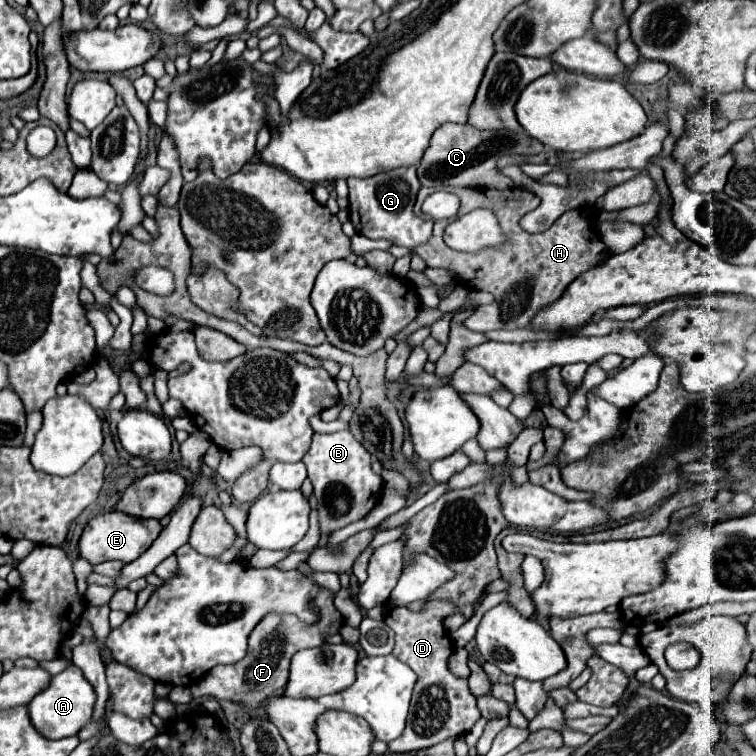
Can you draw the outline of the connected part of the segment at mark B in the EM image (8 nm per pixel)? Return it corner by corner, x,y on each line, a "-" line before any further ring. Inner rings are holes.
315,433
309,451
303,457
309,479
313,481
313,493
319,501
317,513
321,533
333,533
353,521
363,519
381,499
383,479
371,469
369,451
349,433

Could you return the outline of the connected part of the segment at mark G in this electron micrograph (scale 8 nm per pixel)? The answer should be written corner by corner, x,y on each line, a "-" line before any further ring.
401,167
379,173
369,179
349,177
349,219
359,235
369,239
389,239
395,245
415,249
425,243
433,233
433,221
425,223
413,213
415,197
419,191
419,179
415,167

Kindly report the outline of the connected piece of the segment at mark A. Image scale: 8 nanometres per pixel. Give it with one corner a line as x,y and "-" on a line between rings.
69,665
63,673
55,675
45,691
41,691
31,703
29,703
29,715
35,725
35,729
47,737
47,739
63,739
69,735
77,735
93,715
97,695
93,685
83,677
83,671
75,665

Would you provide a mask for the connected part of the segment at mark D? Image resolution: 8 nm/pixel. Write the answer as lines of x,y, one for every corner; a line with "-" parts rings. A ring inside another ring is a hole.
435,599
435,605
427,603
421,611
395,607
385,617
385,623
395,631
393,655
409,665
419,677
413,689
405,733
389,743
391,751
417,751
433,747
449,737
467,733
481,717
475,705
475,697
469,691
467,679
455,677
447,667
447,659
453,653
453,641
443,627
443,619
453,613
457,613
457,605
453,601

